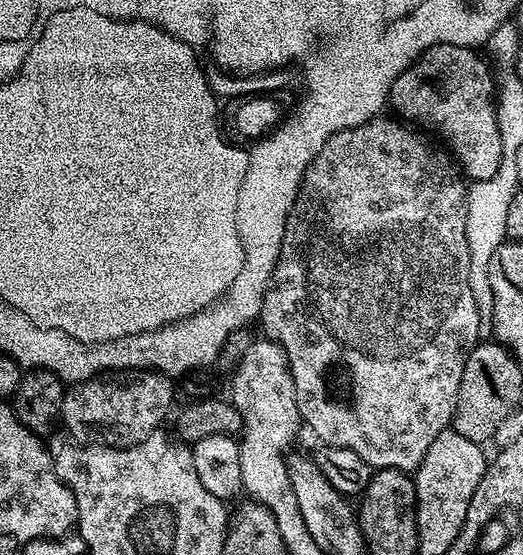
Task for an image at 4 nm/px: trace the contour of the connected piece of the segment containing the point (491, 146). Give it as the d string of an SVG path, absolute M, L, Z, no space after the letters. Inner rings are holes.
M441 42L431 46L426 53L415 59L411 66L405 66L398 80L394 80L388 93L388 102L397 110L395 113L405 123L415 124L417 127L425 126L425 128L420 128L427 131L429 135L437 134L448 145L447 153L454 159L455 165L472 182L481 182L490 180L490 176L498 172L498 164L502 164L502 138L498 132L498 120L496 119L498 87L494 71L489 59L481 51L480 55L476 50L479 49L468 44L454 42Z

